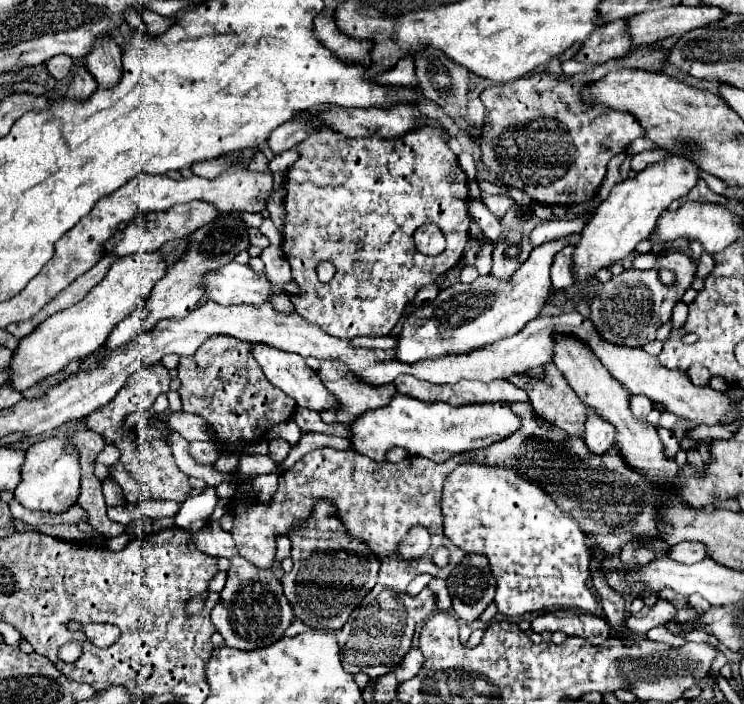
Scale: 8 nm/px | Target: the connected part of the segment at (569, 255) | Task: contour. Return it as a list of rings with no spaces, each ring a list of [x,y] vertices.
[[[565,247],[561,253],[557,253],[553,269],[551,269],[551,279],[553,279],[553,289],[563,289],[567,291],[575,283],[573,275],[573,247]]]

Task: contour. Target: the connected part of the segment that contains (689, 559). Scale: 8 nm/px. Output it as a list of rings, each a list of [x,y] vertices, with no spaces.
[[[679,543],[673,549],[669,549],[667,553],[673,561],[679,563],[697,563],[701,559],[705,559],[705,545],[697,545],[697,543]]]

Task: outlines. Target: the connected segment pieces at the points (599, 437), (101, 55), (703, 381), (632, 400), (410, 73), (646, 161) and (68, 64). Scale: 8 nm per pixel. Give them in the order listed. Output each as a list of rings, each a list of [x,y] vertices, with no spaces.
[[[589,411],[589,419],[585,423],[585,447],[593,455],[607,453],[613,447],[613,425],[605,425],[601,417],[593,417],[593,411]]]
[[[99,35],[85,57],[85,67],[101,87],[113,87],[121,79],[121,49],[113,35]]]
[[[695,363],[695,365],[691,365],[691,369],[687,369],[687,375],[689,375],[689,379],[695,383],[695,385],[709,385],[709,371],[705,369],[705,365],[701,365],[701,363]]]
[[[629,397],[629,405],[631,405],[631,411],[637,419],[645,419],[647,413],[653,409],[653,403],[647,399],[647,397]]]
[[[403,57],[393,69],[389,69],[389,73],[381,73],[381,81],[391,85],[417,85],[413,59]]]
[[[661,149],[637,153],[637,155],[631,159],[631,169],[633,169],[635,173],[639,173],[639,171],[643,171],[647,165],[651,165],[651,163],[655,163],[655,161],[661,161],[663,155],[665,155],[665,153],[663,153]]]
[[[57,55],[57,57],[51,57],[45,61],[47,65],[47,71],[53,79],[61,81],[65,77],[71,75],[71,69],[73,69],[73,59],[69,55]]]

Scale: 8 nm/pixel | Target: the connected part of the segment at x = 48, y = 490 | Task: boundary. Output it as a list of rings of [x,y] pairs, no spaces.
[[[73,433],[57,435],[47,441],[35,443],[29,447],[25,455],[25,463],[21,465],[21,483],[15,489],[15,499],[31,511],[45,511],[45,513],[65,513],[69,507],[77,503],[79,491],[81,491],[81,465],[77,451],[67,445],[69,437]]]

